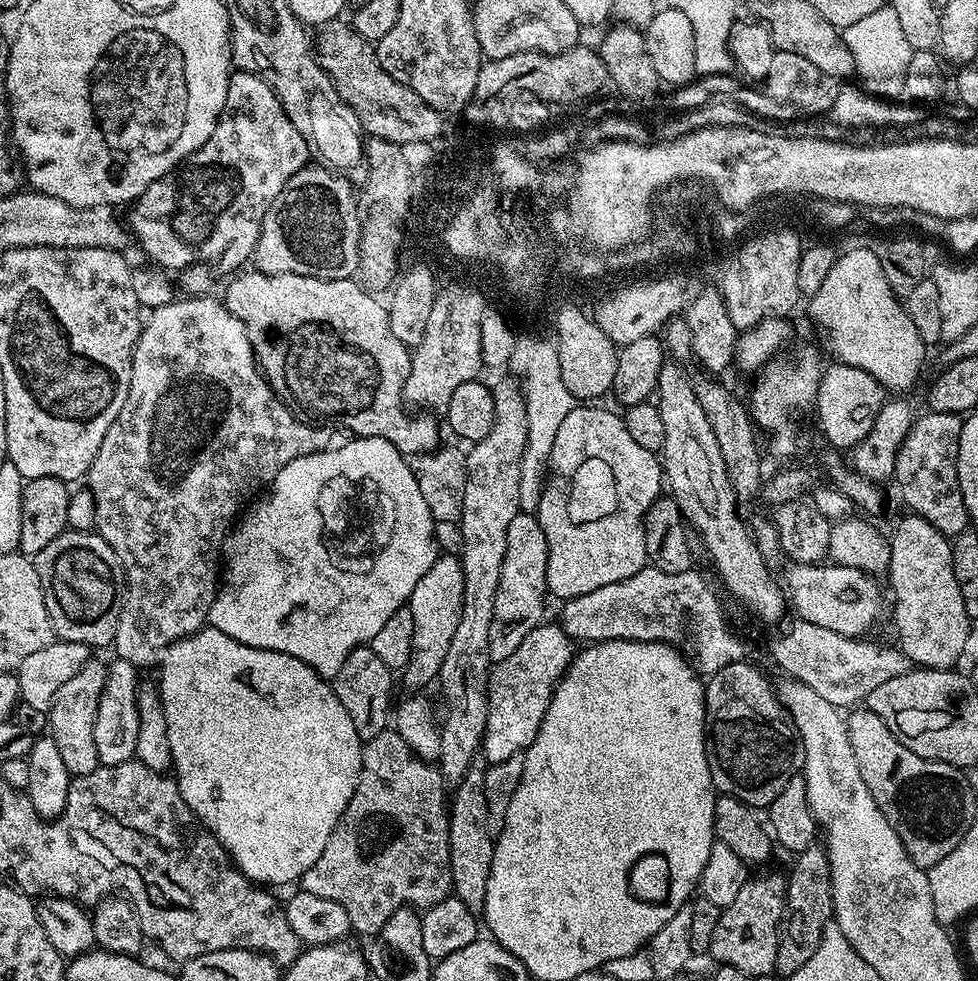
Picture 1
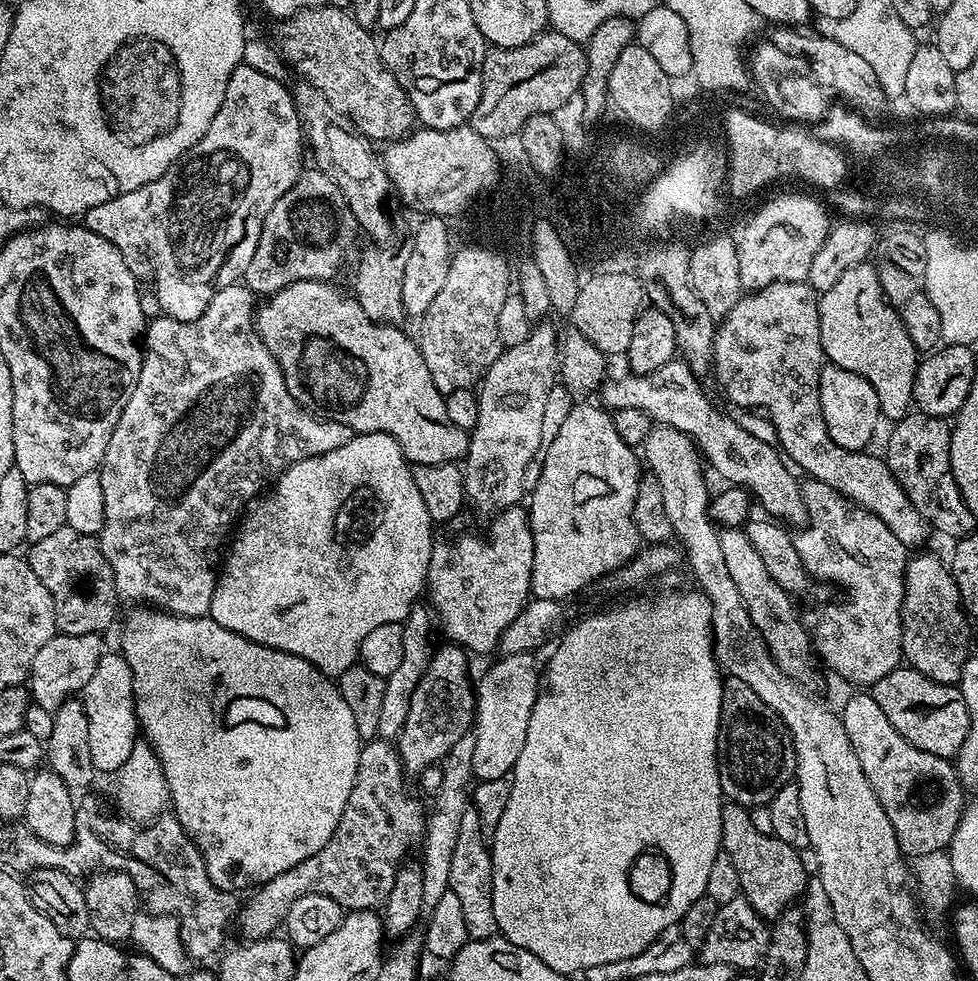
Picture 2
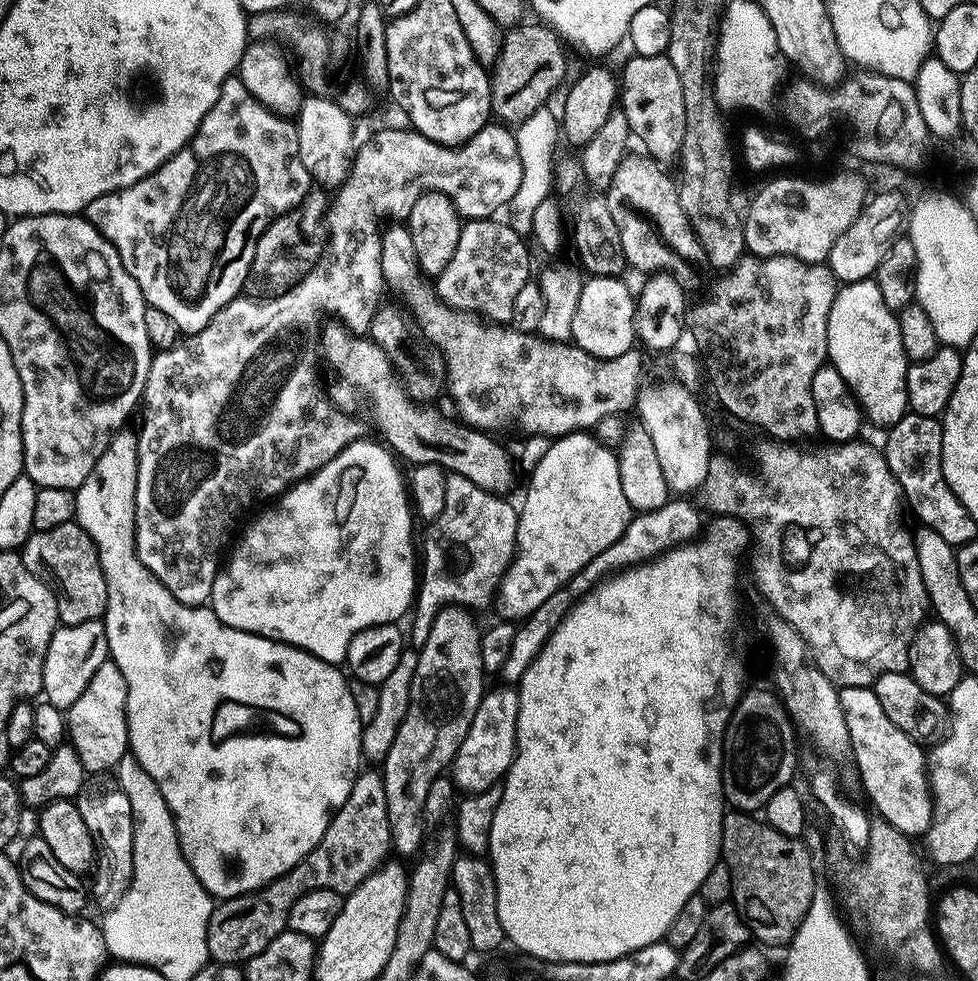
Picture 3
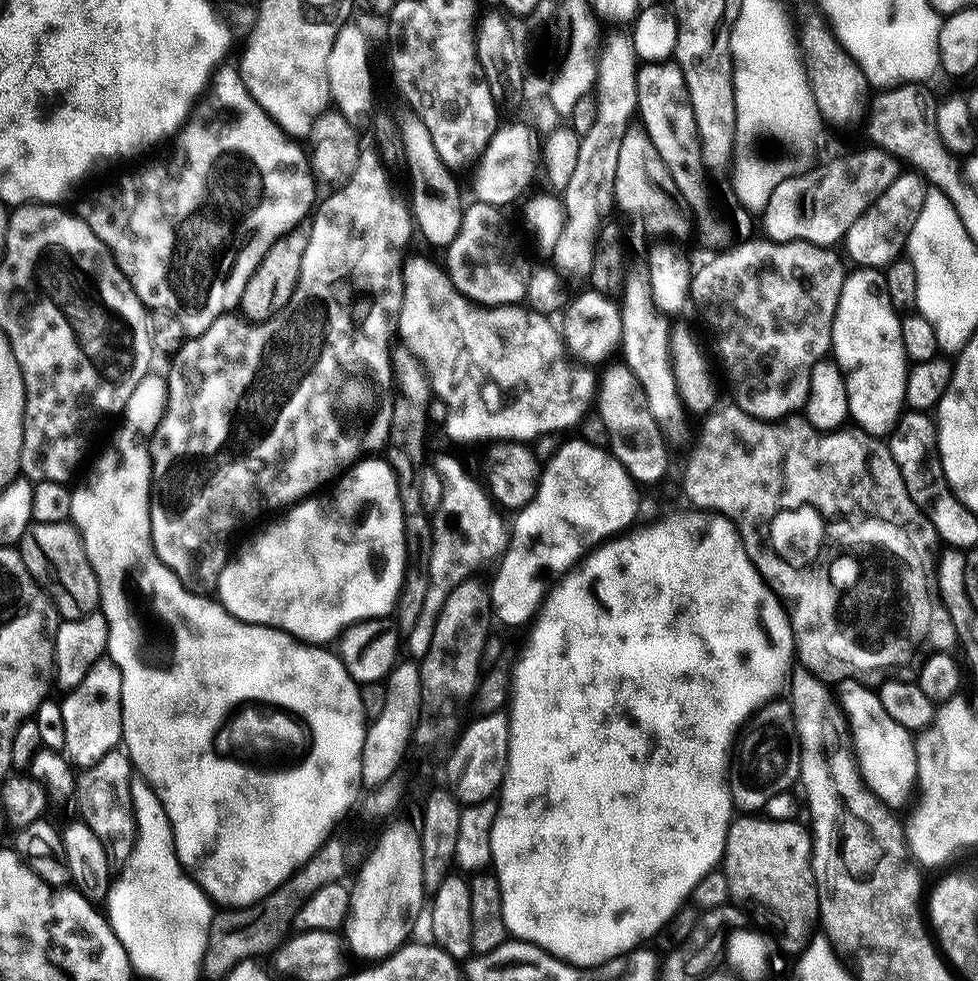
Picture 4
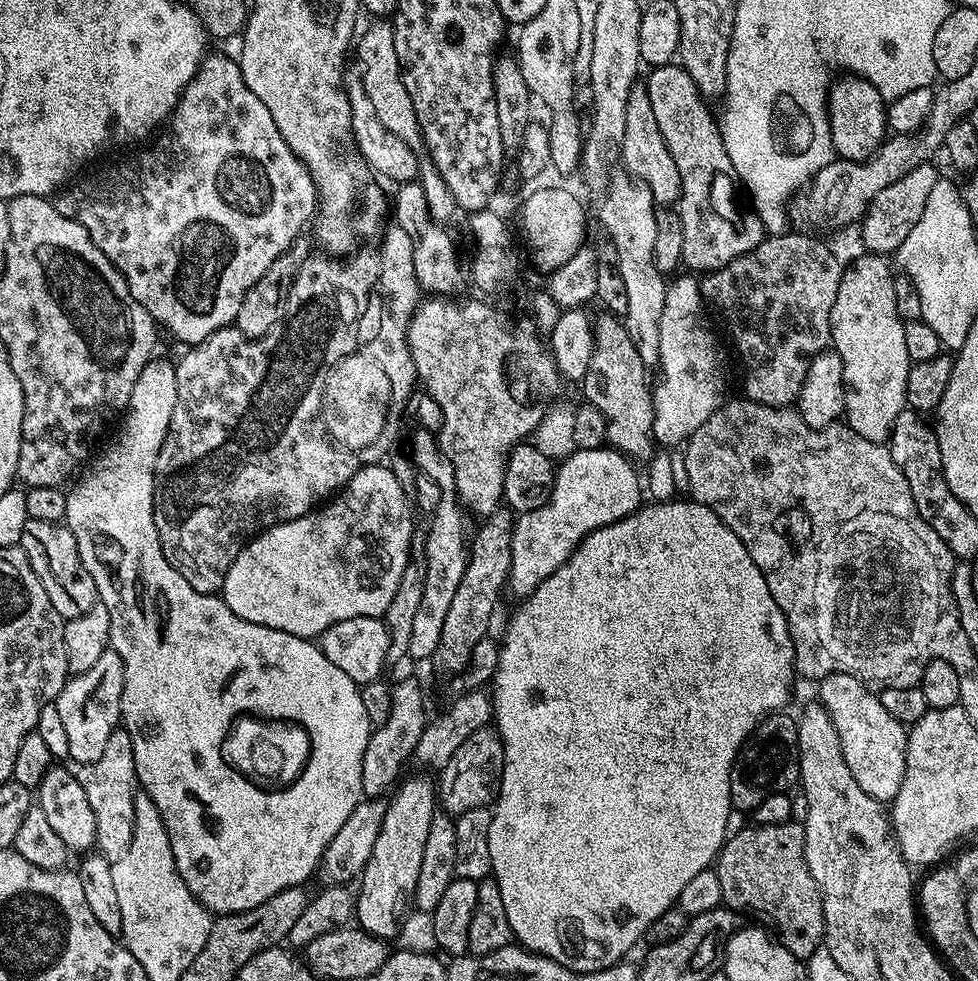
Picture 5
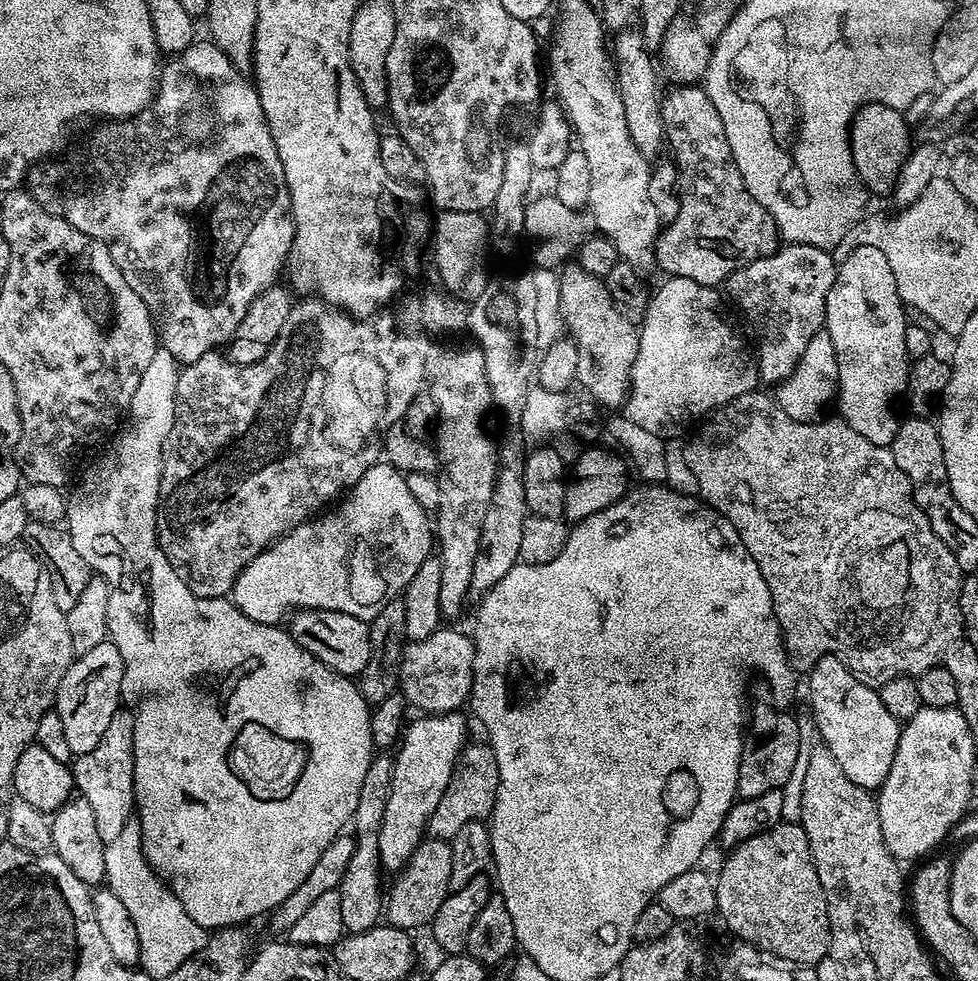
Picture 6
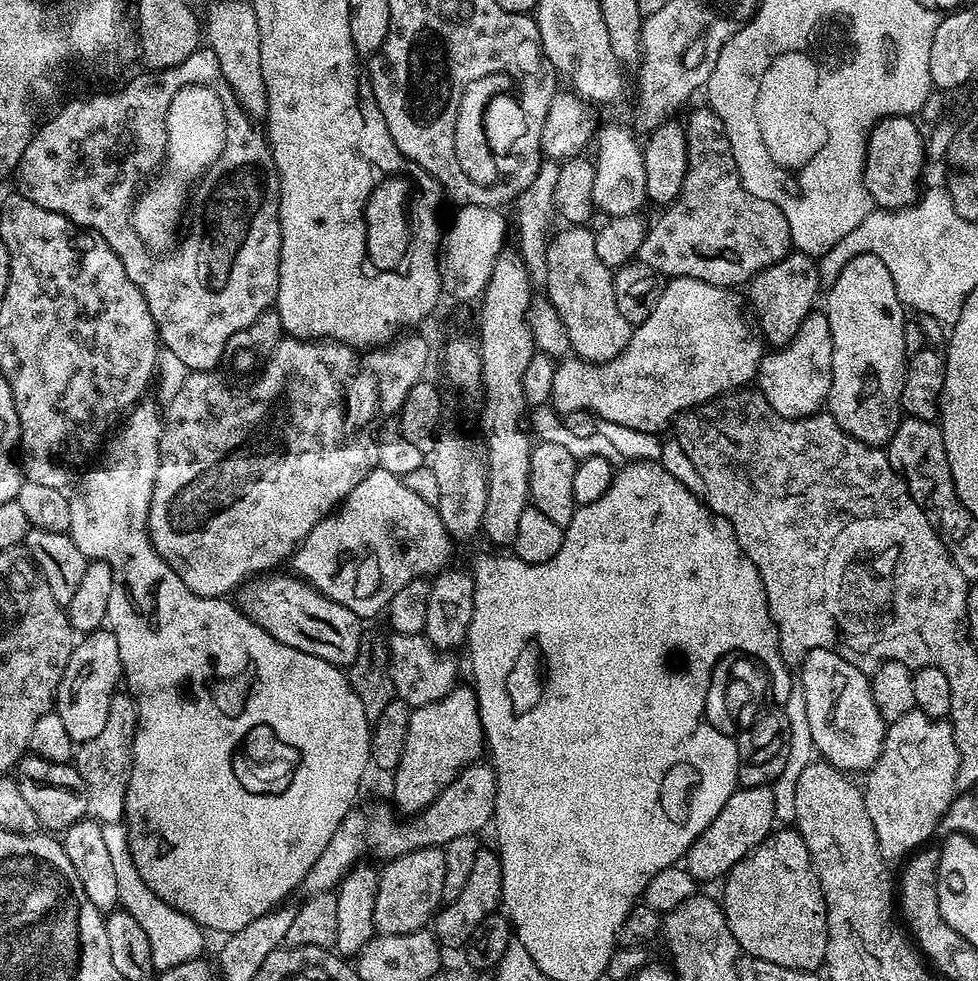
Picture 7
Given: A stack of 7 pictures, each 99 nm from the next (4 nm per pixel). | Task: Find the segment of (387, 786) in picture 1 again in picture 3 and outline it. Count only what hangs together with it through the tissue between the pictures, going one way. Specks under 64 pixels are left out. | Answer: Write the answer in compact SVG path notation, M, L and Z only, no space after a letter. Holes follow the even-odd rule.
M361 770L344 805L333 812L326 834L322 834L318 846L314 846L302 862L265 888L220 900L213 907L208 923L209 957L218 964L243 965L250 958L262 954L262 950L266 950L266 946L270 946L270 942L288 928L290 910L302 894L310 890L350 893L373 876L389 859L391 852L392 835L384 777L379 771Z

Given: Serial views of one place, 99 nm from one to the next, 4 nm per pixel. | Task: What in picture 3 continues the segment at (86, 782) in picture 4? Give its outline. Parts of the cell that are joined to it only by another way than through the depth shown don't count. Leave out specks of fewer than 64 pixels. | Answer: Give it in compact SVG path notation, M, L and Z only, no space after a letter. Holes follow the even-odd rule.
M112 790L109 796L88 796L81 794L75 797L74 803L78 814L82 814L82 822L86 822L86 830L90 830L92 839L99 849L98 864L104 867L104 880L96 880L90 884L90 896L100 910L107 910L115 906L120 895L127 890L132 881L132 835L134 821L130 802L126 794Z

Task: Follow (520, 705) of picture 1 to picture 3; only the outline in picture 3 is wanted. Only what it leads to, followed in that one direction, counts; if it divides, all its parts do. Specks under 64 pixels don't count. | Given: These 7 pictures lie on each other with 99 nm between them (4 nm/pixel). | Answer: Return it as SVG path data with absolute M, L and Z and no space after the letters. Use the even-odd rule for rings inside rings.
M489 687L485 691L484 697L480 699L478 714L474 714L474 722L470 722L470 730L466 734L466 738L462 742L458 754L452 759L450 776L461 793L471 794L473 792L481 792L490 786L501 783L510 770L512 759L516 757L516 723L518 722L520 694L515 687L503 687Z

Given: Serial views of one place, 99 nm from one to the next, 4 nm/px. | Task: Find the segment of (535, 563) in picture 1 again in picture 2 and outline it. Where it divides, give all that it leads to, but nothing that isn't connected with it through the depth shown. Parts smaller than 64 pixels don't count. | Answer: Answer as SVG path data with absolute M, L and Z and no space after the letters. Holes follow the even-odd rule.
M527 507L507 508L505 512L495 513L491 520L488 540L472 532L456 532L453 536L437 535L430 550L426 596L432 599L431 611L444 623L444 632L448 635L445 637L473 653L483 648L495 649L499 645L502 630L506 630L506 626L510 626L510 622L522 614L532 596L534 536L530 530Z

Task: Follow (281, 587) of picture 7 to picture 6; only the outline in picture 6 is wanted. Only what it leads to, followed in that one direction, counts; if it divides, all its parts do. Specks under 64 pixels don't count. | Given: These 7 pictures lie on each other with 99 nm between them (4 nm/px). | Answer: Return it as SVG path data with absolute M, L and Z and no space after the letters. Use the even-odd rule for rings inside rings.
M301 608L293 611L290 631L298 642L299 648L307 655L318 658L320 662L336 673L340 678L356 678L362 670L366 670L366 662L370 662L369 625L345 612L322 610L321 608Z

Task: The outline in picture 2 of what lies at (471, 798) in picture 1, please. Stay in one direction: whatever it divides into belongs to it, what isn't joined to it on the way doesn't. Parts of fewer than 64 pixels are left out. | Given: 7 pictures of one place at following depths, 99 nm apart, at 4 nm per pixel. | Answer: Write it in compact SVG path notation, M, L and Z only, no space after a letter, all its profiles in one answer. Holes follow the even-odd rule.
M469 806L458 829L454 855L450 861L448 890L458 897L466 921L469 940L485 940L499 933L498 918L494 918L494 894L492 893L492 849L490 841L482 838L482 826L478 826L478 814Z

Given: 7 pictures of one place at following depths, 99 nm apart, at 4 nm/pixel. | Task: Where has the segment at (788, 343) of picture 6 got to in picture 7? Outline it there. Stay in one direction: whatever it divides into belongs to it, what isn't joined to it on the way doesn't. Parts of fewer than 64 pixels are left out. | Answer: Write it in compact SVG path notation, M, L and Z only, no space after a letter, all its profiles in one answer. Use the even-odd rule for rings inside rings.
M793 251L781 258L774 266L770 266L752 277L746 291L748 291L748 296L746 292L747 303L748 300L752 303L752 308L756 311L757 318L760 319L761 329L759 328L759 331L762 333L763 339L767 343L769 340L772 346L786 345L792 341L794 334L798 334L798 326L802 326L802 322L808 317L809 312L817 307L816 295L819 292L821 295L822 292L817 261L811 256L805 256L802 252Z

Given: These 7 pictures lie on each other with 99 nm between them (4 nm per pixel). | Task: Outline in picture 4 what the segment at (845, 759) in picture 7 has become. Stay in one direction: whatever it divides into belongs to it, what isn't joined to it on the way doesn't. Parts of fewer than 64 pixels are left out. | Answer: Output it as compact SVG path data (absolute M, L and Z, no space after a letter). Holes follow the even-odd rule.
M855 678L841 679L838 684L840 709L848 721L850 748L864 785L889 808L900 810L911 796L913 799L916 788L916 742L913 733L898 726L898 722L886 714L879 695L868 686Z

